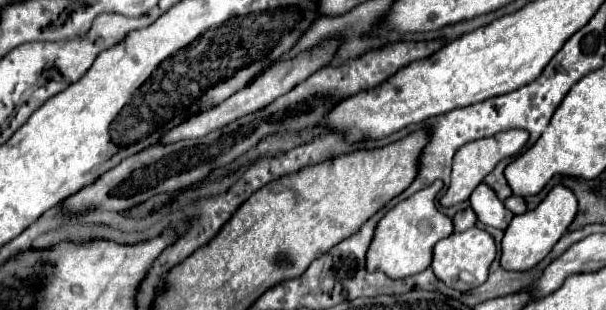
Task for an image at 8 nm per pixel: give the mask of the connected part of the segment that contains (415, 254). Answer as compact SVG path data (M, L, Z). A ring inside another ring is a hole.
M435 181L385 213L385 217L375 227L373 241L365 255L367 271L383 271L391 279L405 279L409 275L425 271L431 265L433 245L439 239L445 239L453 233L451 219L435 207L435 197L441 191L441 187L443 183Z

